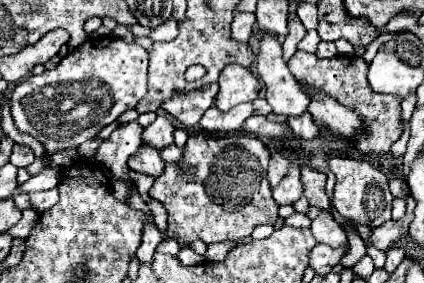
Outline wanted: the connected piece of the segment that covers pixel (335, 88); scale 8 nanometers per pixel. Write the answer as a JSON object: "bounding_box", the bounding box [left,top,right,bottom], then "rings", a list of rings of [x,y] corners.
{"bounding_box":[289,50,403,154],"rings":[[[297,50],[293,58],[289,60],[289,70],[291,74],[299,80],[299,84],[309,84],[313,88],[319,88],[333,96],[339,104],[347,108],[355,108],[361,116],[363,122],[367,124],[365,132],[361,136],[356,136],[353,140],[337,138],[329,134],[327,130],[320,130],[320,135],[325,138],[343,140],[350,146],[355,146],[363,154],[385,154],[389,152],[391,144],[401,138],[403,134],[403,124],[401,124],[401,98],[391,96],[391,94],[377,94],[371,90],[367,82],[367,62],[361,56],[333,56],[333,58],[317,58],[315,54],[307,54],[303,50]]]}

